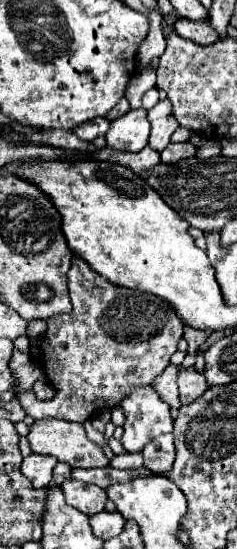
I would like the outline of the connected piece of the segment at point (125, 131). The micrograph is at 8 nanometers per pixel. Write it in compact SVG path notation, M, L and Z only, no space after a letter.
M143 108L129 110L125 116L115 118L109 124L105 138L107 138L107 146L115 150L129 150L129 152L143 150L149 138L147 110Z

